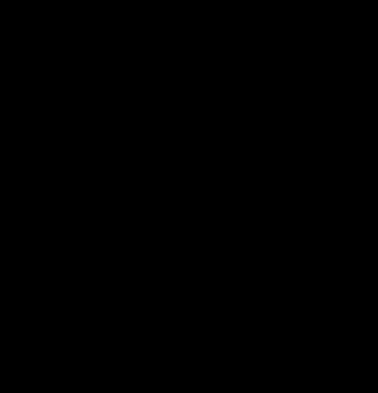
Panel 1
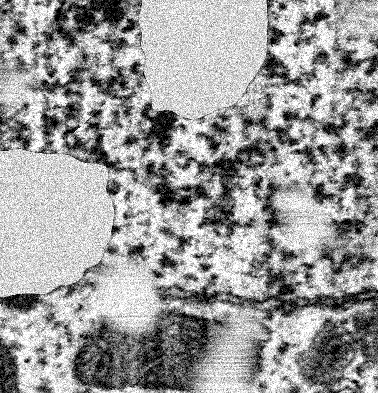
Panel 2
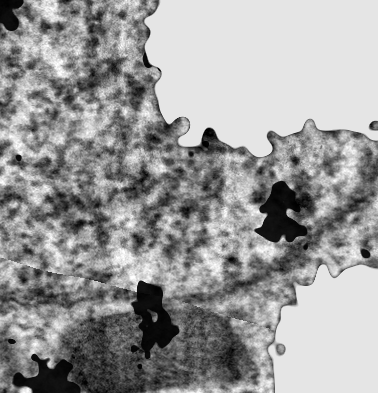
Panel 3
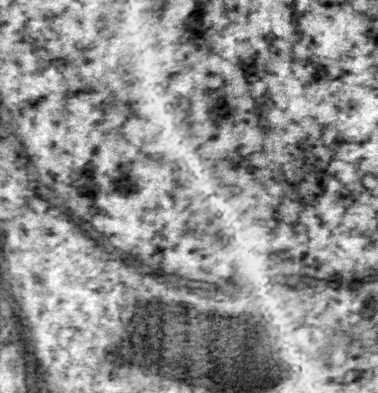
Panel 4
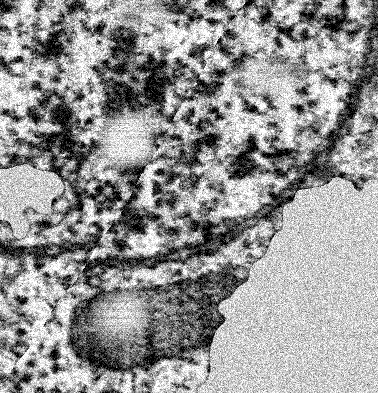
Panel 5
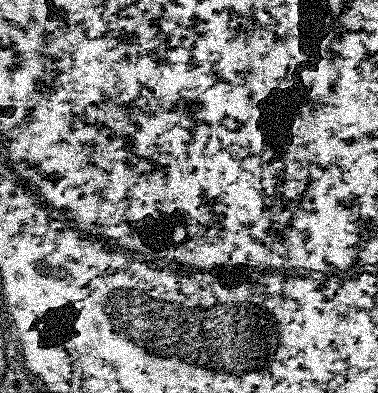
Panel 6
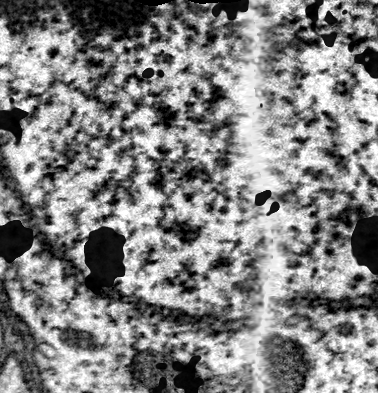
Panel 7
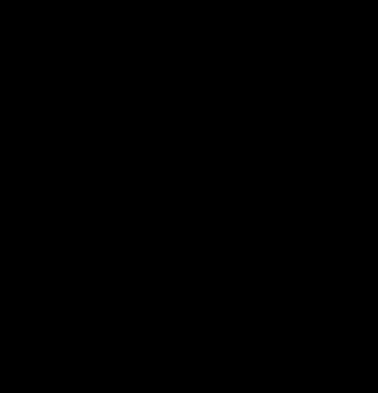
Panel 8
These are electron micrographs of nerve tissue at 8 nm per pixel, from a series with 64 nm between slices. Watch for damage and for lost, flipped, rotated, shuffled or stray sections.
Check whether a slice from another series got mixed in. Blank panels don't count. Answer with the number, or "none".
none

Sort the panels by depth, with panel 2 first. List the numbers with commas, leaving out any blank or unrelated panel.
2, 3, 4, 5, 6, 7

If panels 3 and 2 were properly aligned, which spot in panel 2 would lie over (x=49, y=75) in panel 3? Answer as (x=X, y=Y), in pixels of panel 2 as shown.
(x=317, y=62)

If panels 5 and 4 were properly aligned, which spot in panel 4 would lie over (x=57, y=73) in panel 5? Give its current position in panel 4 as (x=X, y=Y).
(x=317, y=97)

